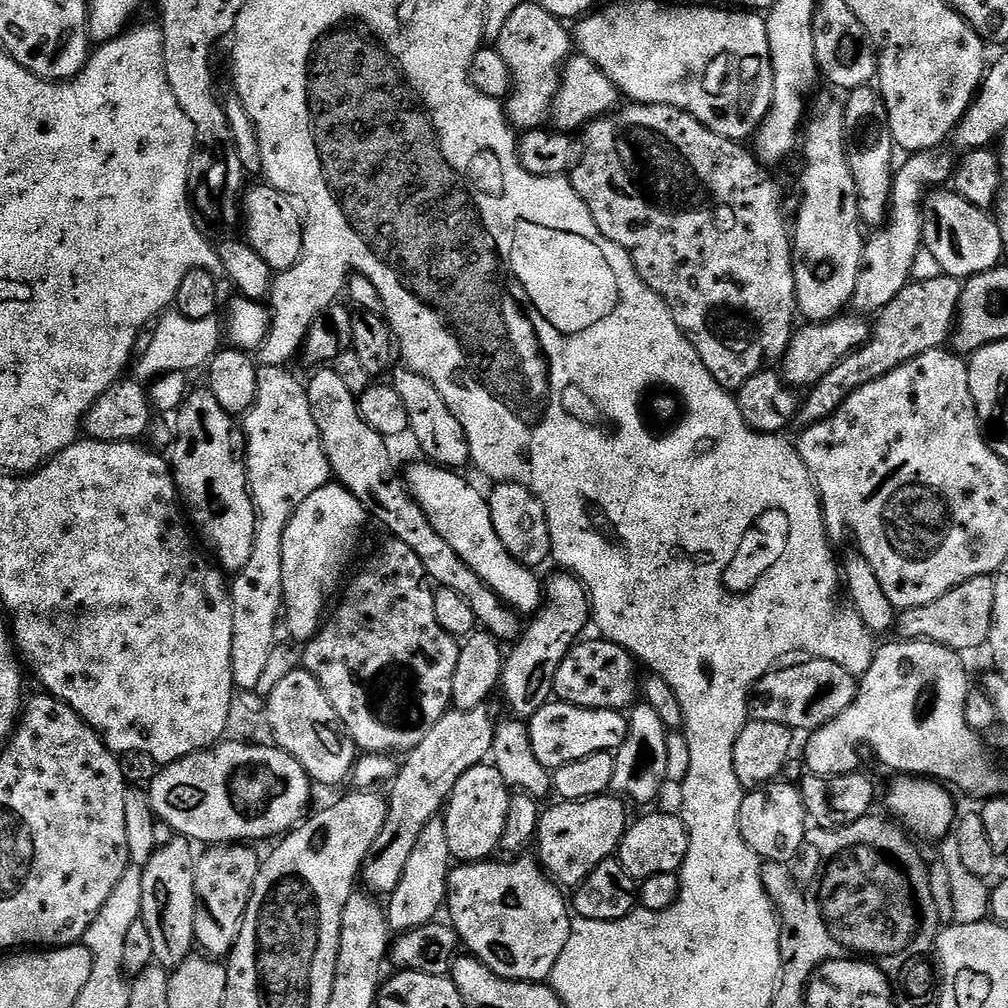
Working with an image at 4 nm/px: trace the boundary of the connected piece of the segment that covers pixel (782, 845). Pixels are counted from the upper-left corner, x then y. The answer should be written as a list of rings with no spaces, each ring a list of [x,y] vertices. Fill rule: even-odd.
[[[773,782],[763,788],[753,788],[745,795],[742,810],[738,814],[738,826],[746,846],[754,850],[761,861],[788,864],[800,852],[804,835],[810,829],[808,811],[802,802],[802,794],[795,783]]]

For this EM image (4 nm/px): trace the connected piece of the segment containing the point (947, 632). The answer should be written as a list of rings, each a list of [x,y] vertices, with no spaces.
[[[992,576],[970,578],[970,582],[962,582],[950,594],[942,594],[938,602],[930,602],[930,606],[905,608],[898,616],[898,632],[906,640],[929,640],[947,648],[955,648],[957,652],[967,653],[967,648],[984,648],[990,638],[992,619],[994,618],[994,590],[996,581]]]

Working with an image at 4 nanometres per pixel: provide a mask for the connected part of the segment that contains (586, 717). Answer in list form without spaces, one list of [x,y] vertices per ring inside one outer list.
[[[549,702],[527,721],[530,742],[534,746],[534,758],[542,766],[555,770],[566,762],[578,762],[578,758],[590,758],[599,752],[617,753],[626,741],[629,717],[623,711],[583,708],[573,704]]]

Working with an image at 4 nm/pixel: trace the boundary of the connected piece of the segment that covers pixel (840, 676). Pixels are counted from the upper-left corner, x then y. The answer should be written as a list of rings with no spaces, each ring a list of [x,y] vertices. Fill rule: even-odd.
[[[808,658],[805,664],[777,667],[767,672],[752,690],[750,716],[752,720],[778,722],[797,733],[811,734],[826,722],[838,718],[856,697],[857,677],[850,675],[838,662]],[[800,731],[800,732],[799,732]]]

